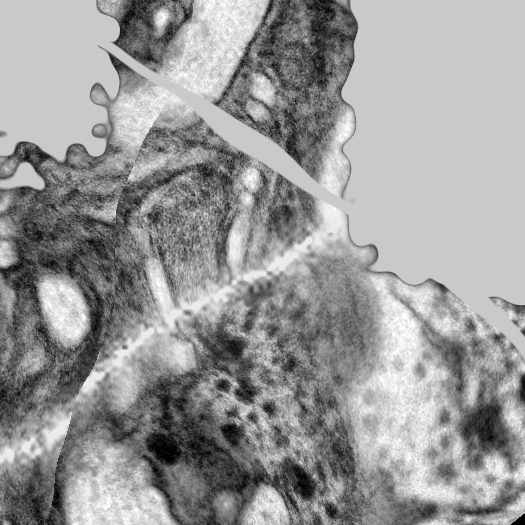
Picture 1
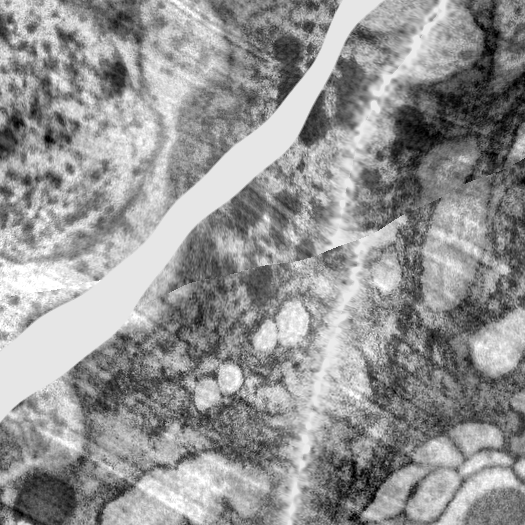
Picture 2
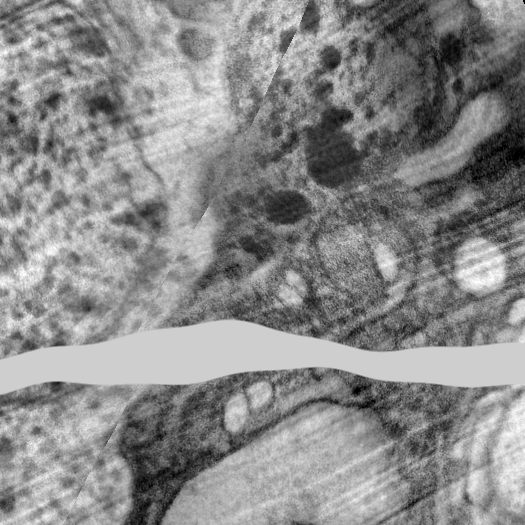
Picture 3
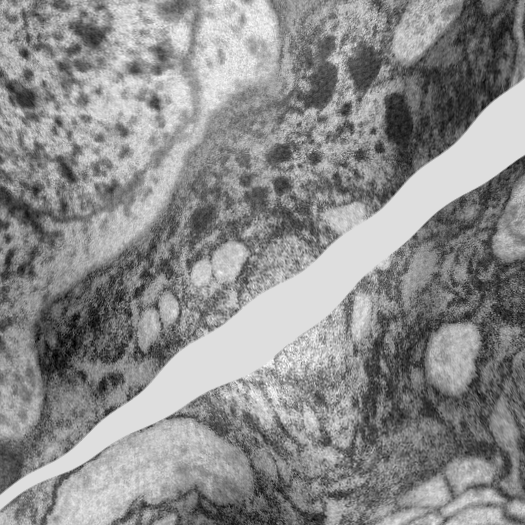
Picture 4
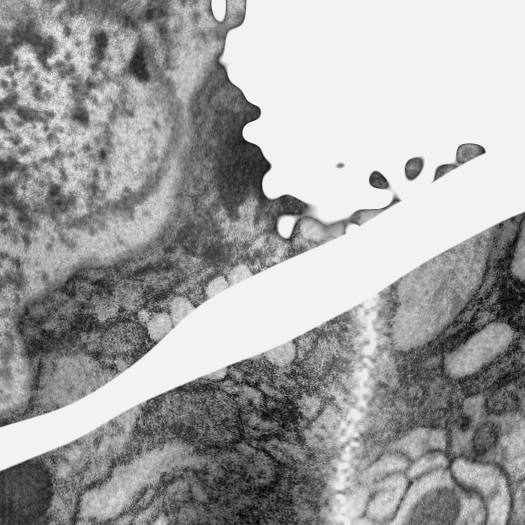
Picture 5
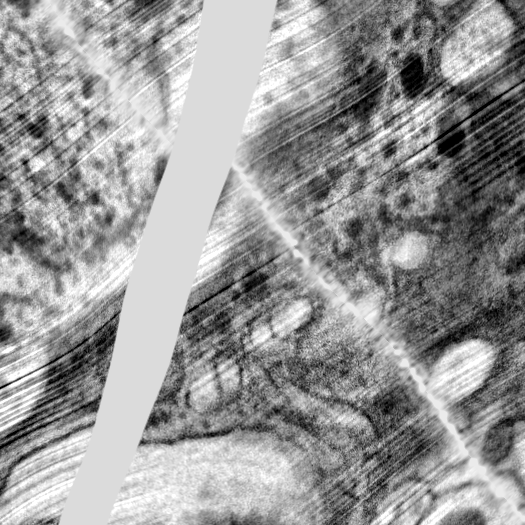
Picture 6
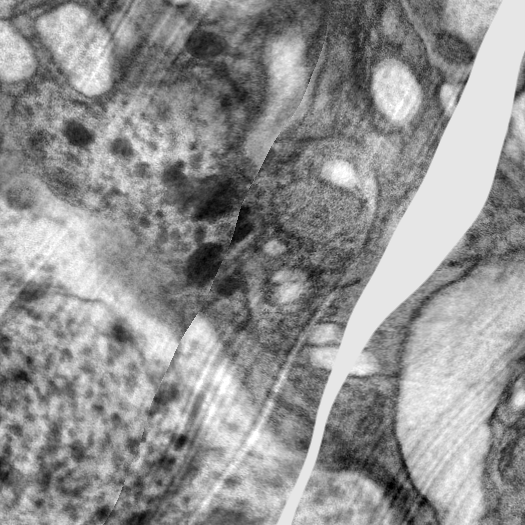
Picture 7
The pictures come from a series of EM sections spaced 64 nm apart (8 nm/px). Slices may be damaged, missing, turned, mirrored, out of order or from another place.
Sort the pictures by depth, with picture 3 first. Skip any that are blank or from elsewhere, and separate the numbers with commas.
3, 7, 1, 6, 4, 2, 5

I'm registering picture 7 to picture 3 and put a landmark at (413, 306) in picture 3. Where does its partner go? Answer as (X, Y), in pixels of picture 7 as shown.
(388, 183)

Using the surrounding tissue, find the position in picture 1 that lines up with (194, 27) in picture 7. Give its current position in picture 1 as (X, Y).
(160, 464)

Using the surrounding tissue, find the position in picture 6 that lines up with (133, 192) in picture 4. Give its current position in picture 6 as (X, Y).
(131, 223)

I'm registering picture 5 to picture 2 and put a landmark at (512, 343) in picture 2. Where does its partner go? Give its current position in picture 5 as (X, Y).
(480, 351)

